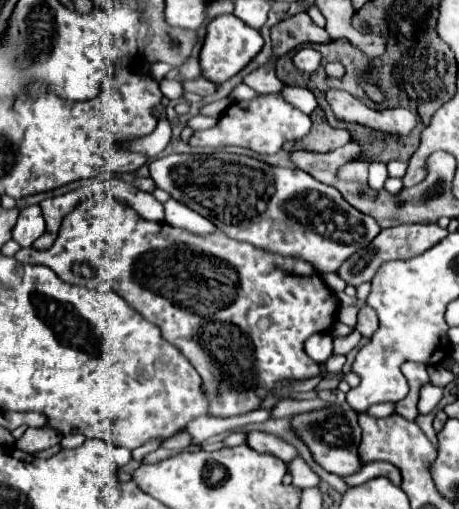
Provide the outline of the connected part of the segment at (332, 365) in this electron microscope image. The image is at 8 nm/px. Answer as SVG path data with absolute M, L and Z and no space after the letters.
M332 355L326 363L324 363L324 369L328 373L334 373L334 375L342 375L342 367L346 363L346 357L344 355Z

